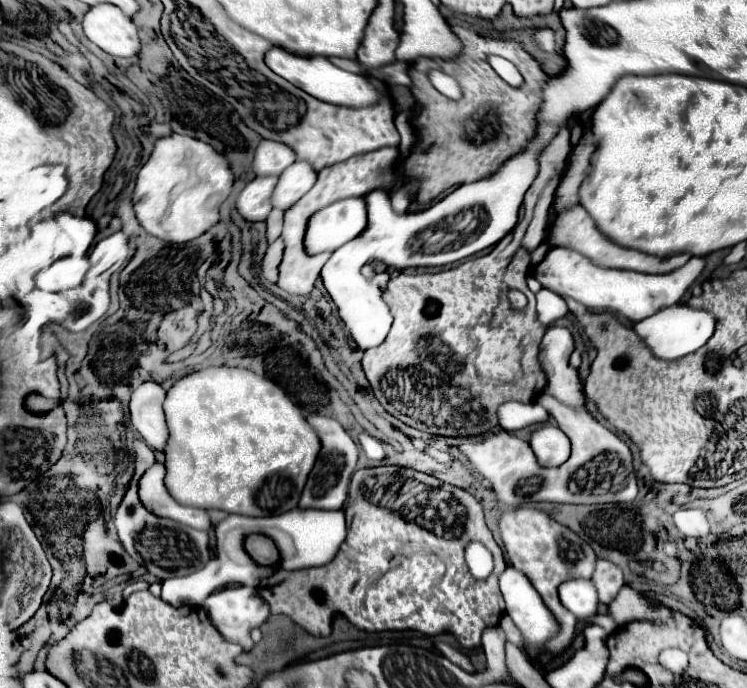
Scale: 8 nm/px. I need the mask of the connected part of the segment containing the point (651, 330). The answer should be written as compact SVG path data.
M673 305L671 309L659 311L655 317L647 317L647 321L635 323L635 331L657 357L671 361L703 347L715 331L715 319L707 311L695 311L687 305Z

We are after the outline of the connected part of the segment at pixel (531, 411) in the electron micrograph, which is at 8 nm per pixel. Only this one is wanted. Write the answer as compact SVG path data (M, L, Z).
M507 401L499 407L499 425L505 431L517 431L543 421L547 421L547 411L537 403Z

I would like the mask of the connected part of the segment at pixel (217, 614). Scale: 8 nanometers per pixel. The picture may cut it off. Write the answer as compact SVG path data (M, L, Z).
M229 587L229 589L221 589L221 591L209 595L203 601L203 609L207 611L213 627L217 627L217 631L223 635L225 641L239 643L239 645L243 645L245 651L253 649L253 641L251 641L250 635L251 630L257 626L261 626L267 621L267 617L271 615L269 603L253 587Z

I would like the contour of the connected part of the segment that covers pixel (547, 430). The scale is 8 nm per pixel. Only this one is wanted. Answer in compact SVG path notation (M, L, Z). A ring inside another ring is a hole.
M553 425L541 427L531 435L531 447L543 467L557 467L565 463L571 455L571 441L569 437Z

